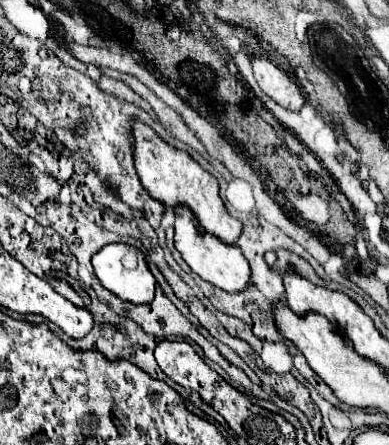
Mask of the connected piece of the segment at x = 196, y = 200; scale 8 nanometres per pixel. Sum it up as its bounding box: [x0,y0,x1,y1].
[134,124,242,246]

